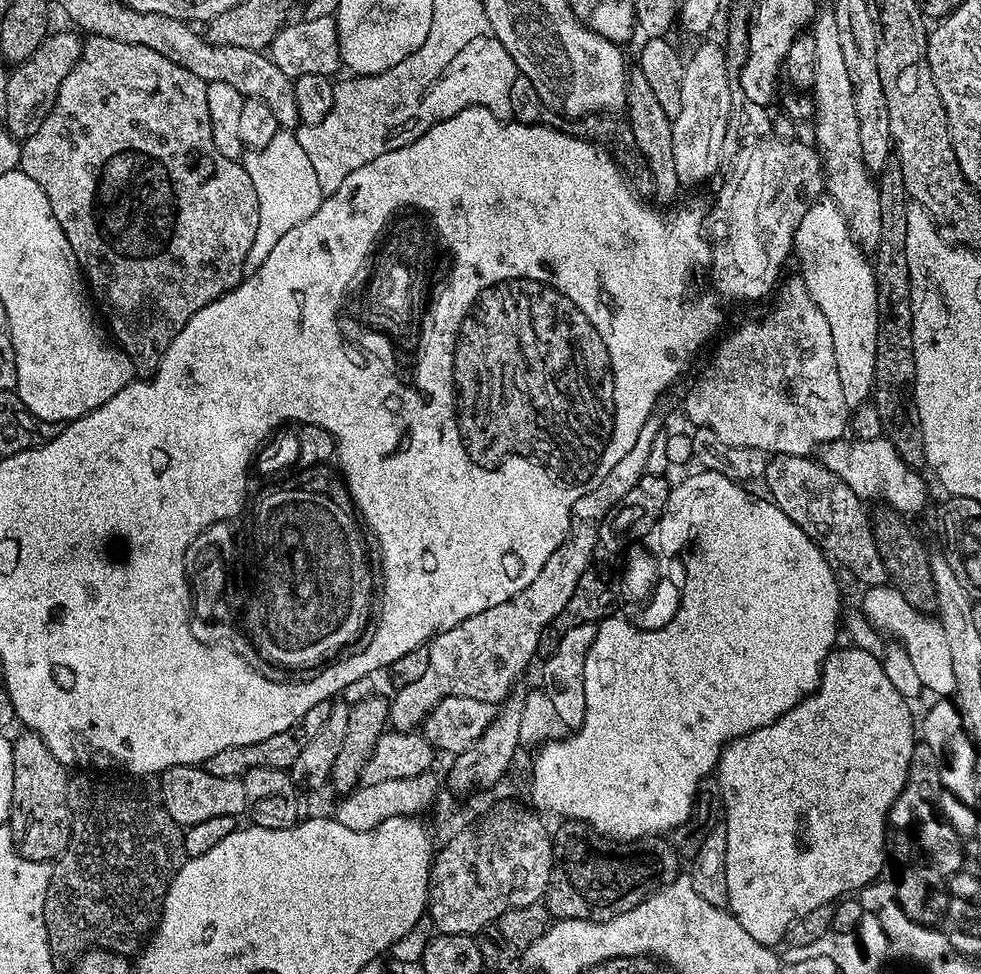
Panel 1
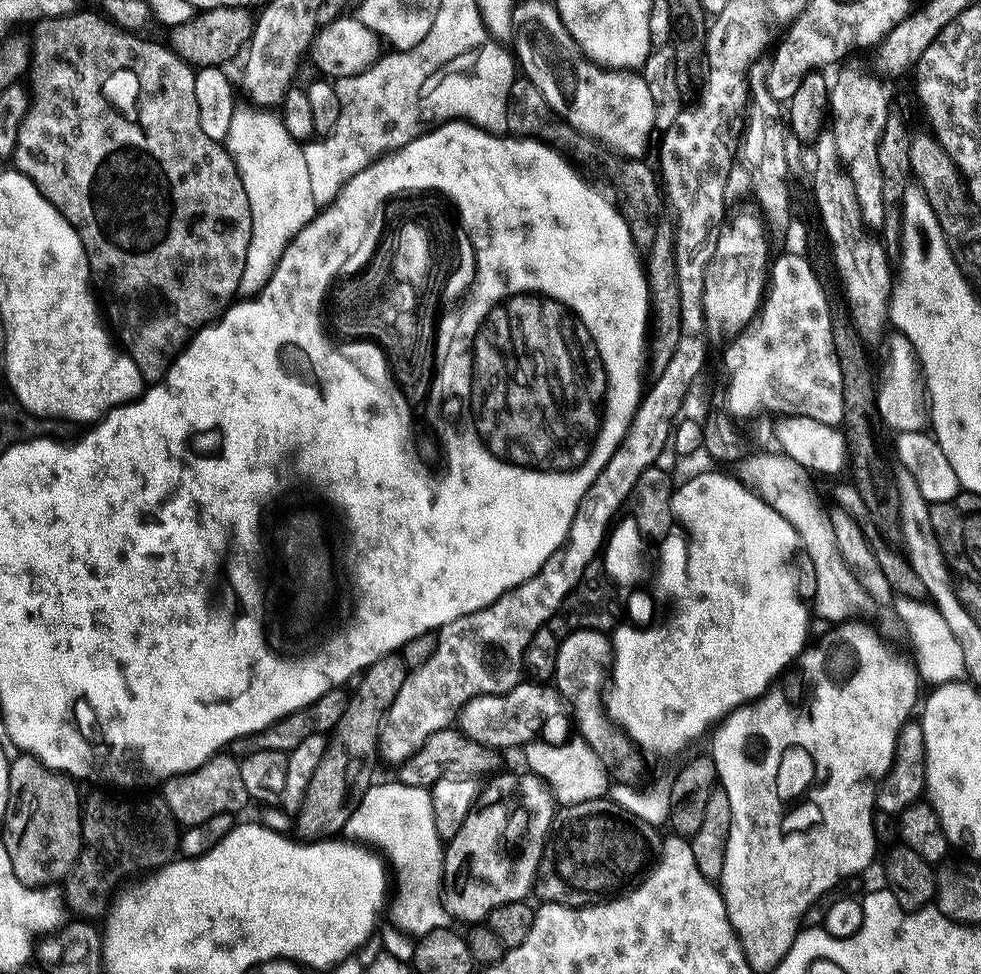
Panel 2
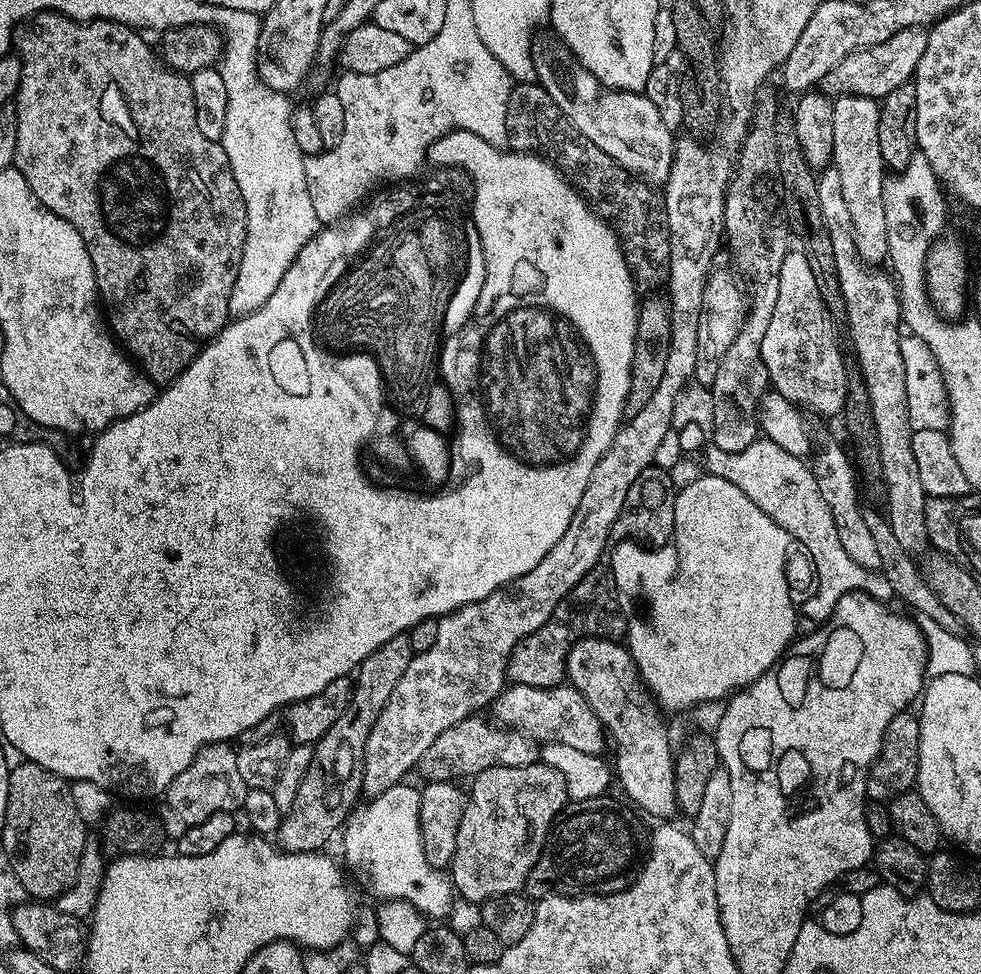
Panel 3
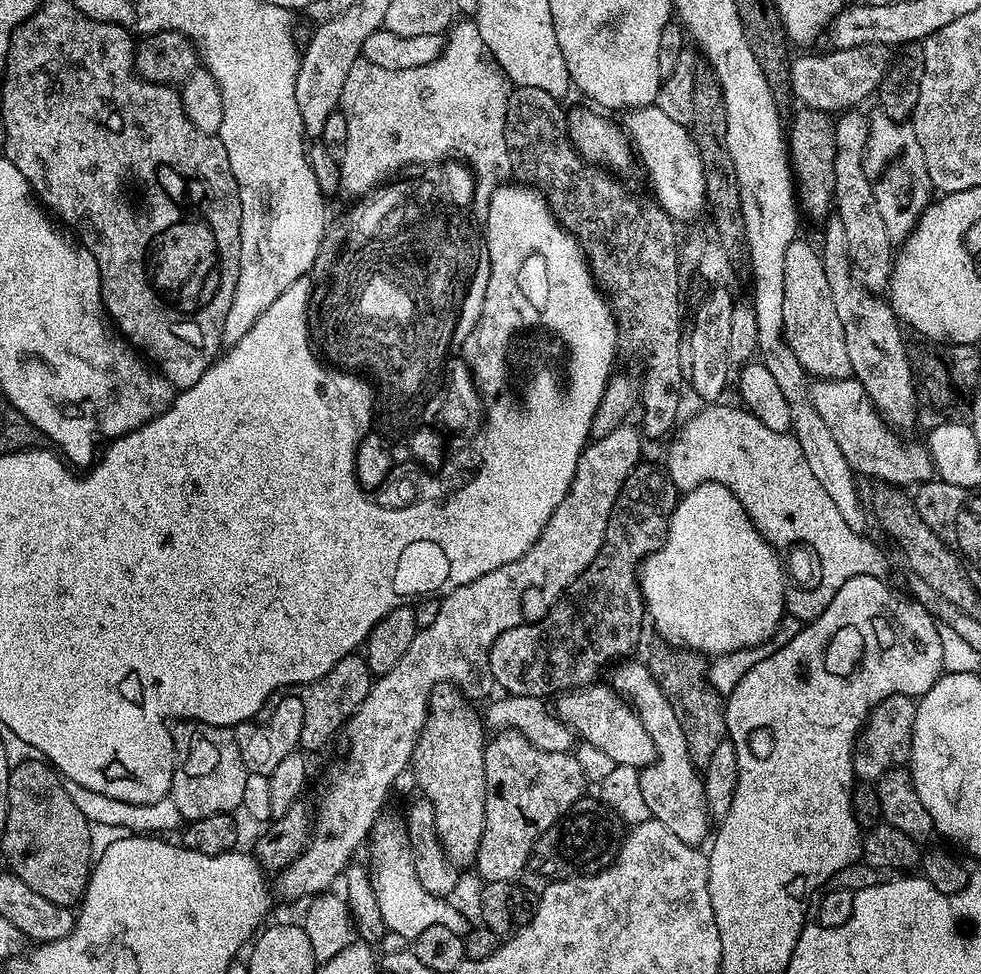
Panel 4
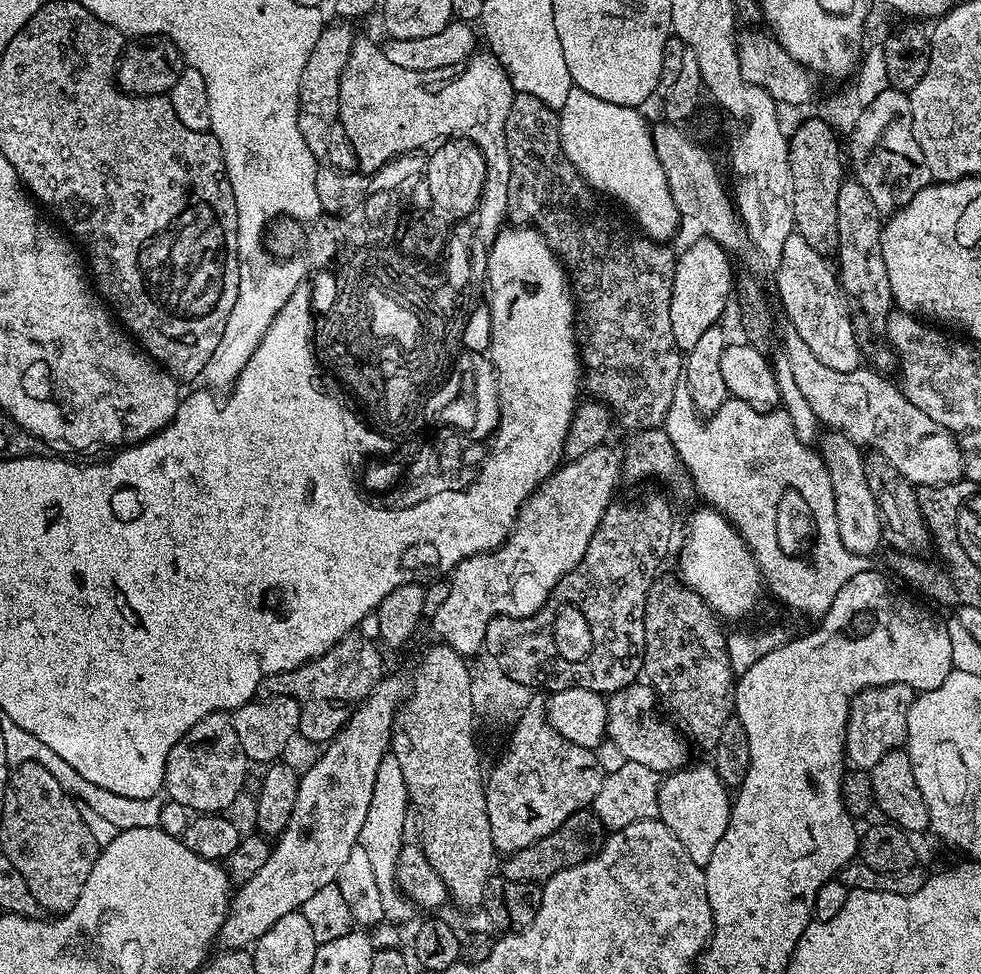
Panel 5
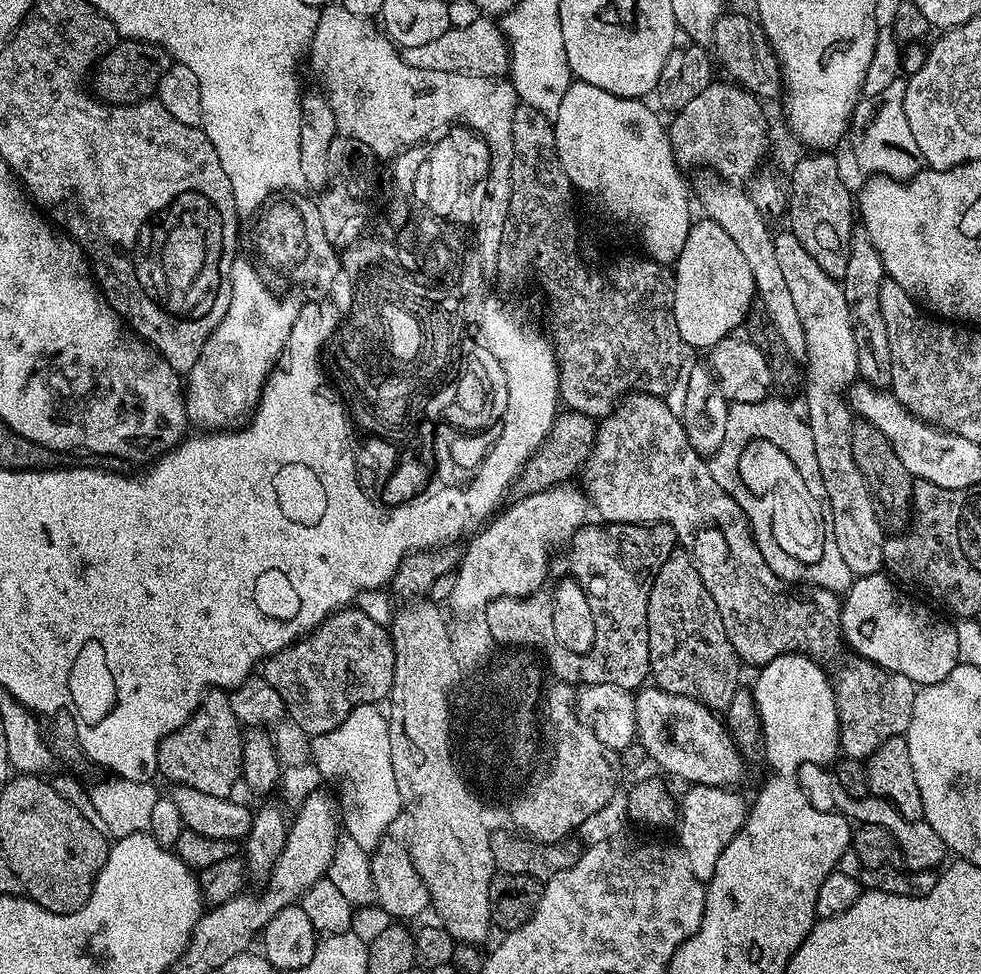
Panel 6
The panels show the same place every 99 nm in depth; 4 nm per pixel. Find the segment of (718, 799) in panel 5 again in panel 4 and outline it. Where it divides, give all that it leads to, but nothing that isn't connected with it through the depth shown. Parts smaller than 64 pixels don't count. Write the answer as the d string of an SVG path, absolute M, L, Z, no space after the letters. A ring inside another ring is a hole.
M629 658L617 663L611 672L612 691L631 704L642 726L646 726L646 734L650 734L652 739L654 759L640 772L642 795L649 807L651 819L662 822L662 826L670 826L670 830L674 830L682 842L693 846L703 845L703 840L705 843L710 836L708 805L704 802L704 781L697 765L692 762L678 714L674 714L674 706L670 706L666 694L662 694L647 663L640 661L639 664L636 658Z

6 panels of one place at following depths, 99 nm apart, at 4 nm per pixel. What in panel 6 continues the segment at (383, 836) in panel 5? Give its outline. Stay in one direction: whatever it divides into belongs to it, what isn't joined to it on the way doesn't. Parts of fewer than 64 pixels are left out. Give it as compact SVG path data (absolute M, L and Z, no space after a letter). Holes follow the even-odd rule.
M359 704L352 711L351 716L342 722L330 734L318 736L312 740L311 763L316 765L321 777L325 781L337 780L340 783L340 796L344 799L342 804L342 828L347 837L358 842L362 850L371 853L378 846L382 834L402 814L398 782L394 782L394 764L390 762L390 730L388 717L383 711L379 712L376 704Z

